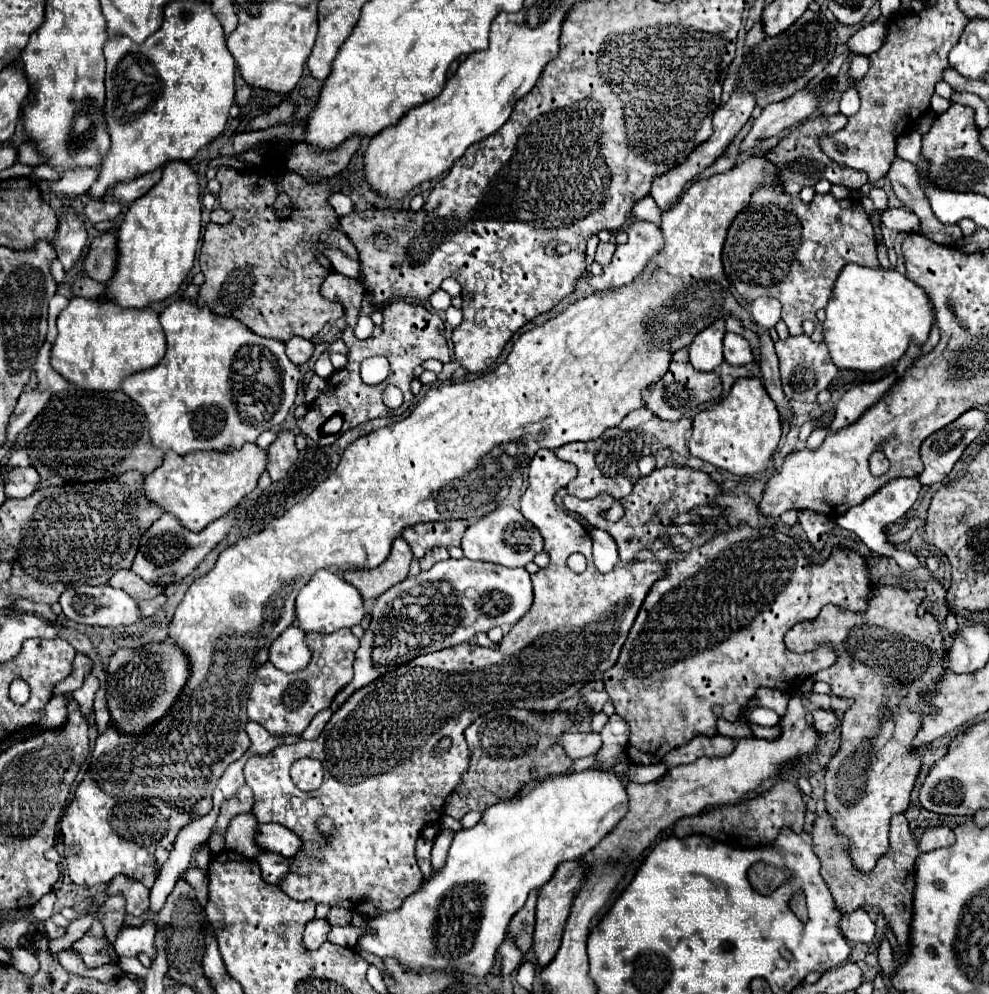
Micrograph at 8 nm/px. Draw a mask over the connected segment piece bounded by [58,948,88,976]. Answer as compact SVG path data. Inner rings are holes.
M72 948L58 952L58 960L60 960L60 964L66 966L66 970L72 972L72 974L84 976L84 972L88 972L88 968L84 968L84 964L82 964L82 958L80 958L78 952L74 952Z

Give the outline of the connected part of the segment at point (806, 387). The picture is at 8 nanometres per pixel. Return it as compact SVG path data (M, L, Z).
M806 334L802 336L788 336L786 340L778 340L774 344L778 360L780 360L780 376L782 376L782 388L788 400L798 402L816 402L818 392L828 388L828 384L838 374L838 368L828 356L828 348L824 342L812 342Z

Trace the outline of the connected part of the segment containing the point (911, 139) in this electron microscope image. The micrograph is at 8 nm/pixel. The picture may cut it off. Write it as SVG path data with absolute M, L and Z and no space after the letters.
M902 134L896 142L896 154L904 160L910 160L918 168L918 172L922 174L926 168L926 160L922 158L920 148L922 148L922 136L920 134Z

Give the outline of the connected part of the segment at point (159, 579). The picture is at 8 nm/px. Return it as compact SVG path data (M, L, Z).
M232 510L228 516L212 522L208 528L204 528L202 532L194 534L190 530L186 530L184 526L180 526L180 522L172 516L172 514L162 514L142 536L140 546L138 546L138 554L134 558L132 564L132 572L136 572L144 582L150 584L160 584L160 586L168 586L172 582L182 580L184 576L188 576L202 560L204 556L228 534L230 526L236 522L236 510Z

